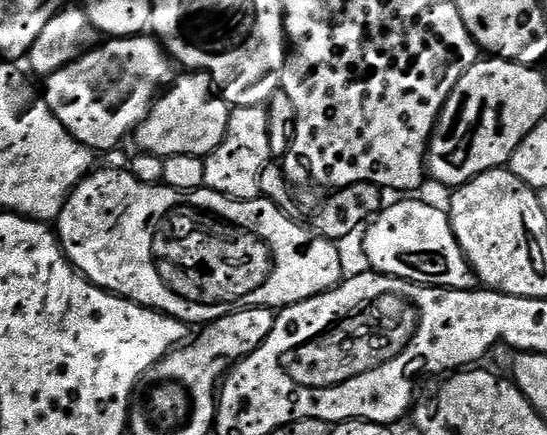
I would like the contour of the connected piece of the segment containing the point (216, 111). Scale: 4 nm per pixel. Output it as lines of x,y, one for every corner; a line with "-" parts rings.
182,73
154,100
144,121
133,132
132,140
139,152
167,159
173,155
210,155
226,136
230,112
229,103
216,93
210,76
205,73

